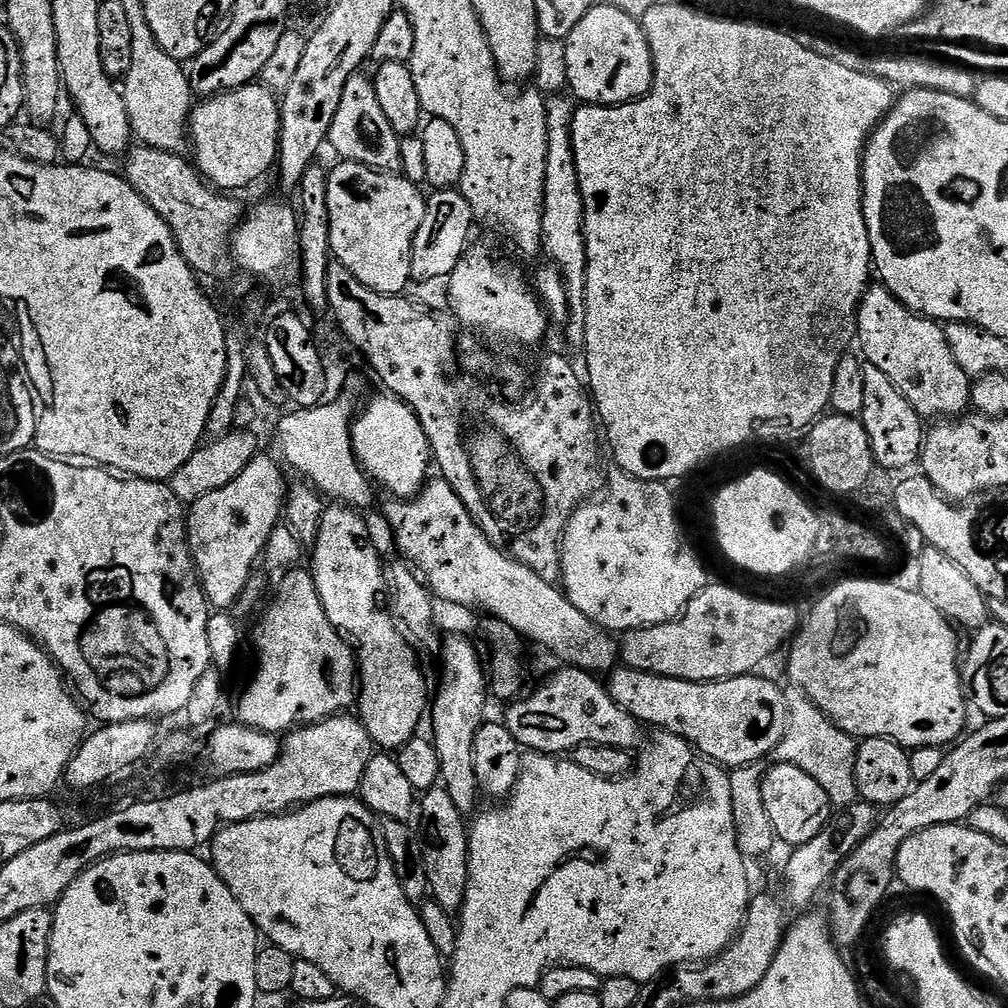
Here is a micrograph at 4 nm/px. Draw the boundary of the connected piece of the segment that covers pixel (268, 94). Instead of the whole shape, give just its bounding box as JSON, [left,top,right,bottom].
[190,82,280,194]

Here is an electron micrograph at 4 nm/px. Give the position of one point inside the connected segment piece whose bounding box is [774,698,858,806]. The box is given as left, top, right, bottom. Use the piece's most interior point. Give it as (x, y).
(812, 742)

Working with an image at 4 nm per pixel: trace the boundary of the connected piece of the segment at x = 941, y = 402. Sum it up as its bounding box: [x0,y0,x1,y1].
[856,282,972,418]

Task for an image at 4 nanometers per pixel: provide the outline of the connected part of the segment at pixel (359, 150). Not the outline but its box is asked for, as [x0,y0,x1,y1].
[327,74,402,173]

